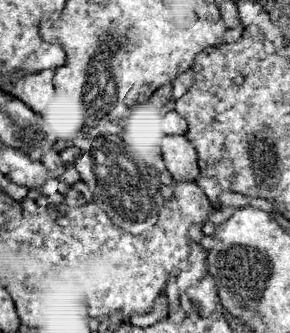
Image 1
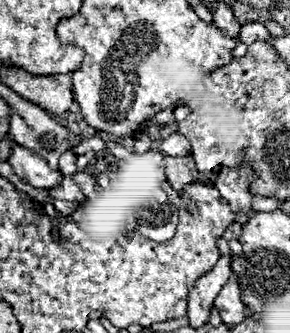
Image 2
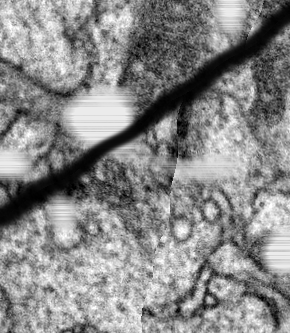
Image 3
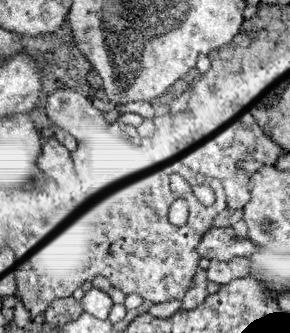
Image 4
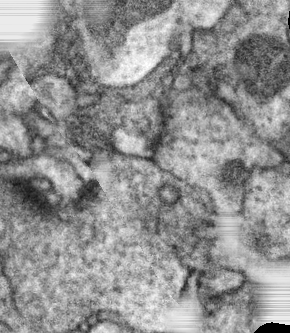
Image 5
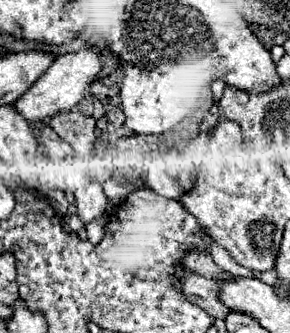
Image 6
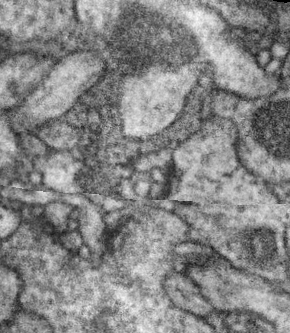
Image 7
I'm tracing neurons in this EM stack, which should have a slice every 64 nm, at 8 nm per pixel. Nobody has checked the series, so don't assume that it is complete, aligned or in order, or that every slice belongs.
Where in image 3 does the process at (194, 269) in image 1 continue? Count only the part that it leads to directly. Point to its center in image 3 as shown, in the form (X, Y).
(189, 306)

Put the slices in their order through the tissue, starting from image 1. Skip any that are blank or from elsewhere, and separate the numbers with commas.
1, 2, 3, 4, 5, 6, 7

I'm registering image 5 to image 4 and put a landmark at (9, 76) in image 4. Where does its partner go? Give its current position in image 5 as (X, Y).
(8, 85)

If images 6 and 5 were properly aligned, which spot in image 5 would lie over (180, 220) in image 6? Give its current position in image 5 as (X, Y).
(147, 174)

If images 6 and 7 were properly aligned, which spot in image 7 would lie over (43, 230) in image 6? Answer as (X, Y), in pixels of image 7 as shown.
(44, 248)

